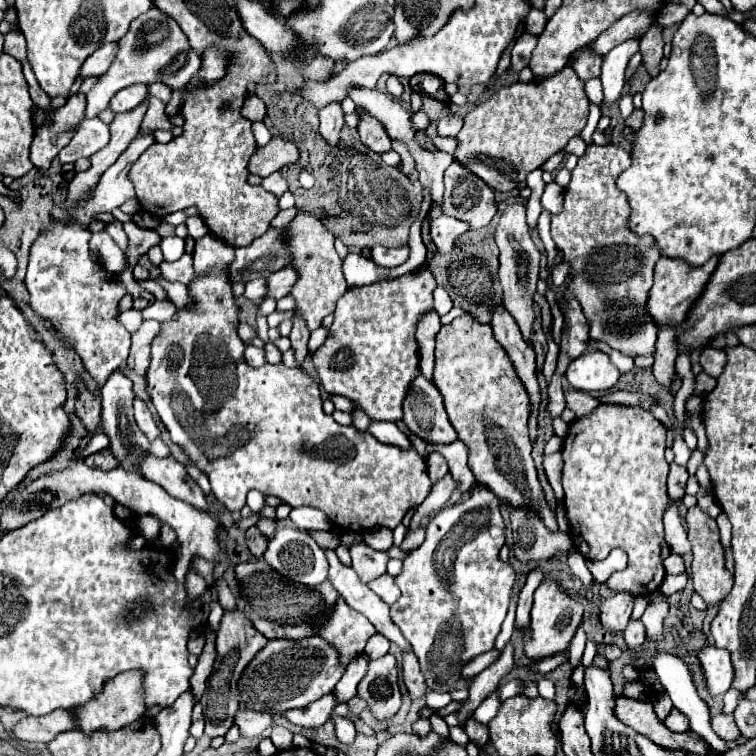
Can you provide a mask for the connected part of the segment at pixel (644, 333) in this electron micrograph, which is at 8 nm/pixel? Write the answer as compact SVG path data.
M589 146L571 172L563 212L551 218L551 236L565 254L563 260L571 262L573 280L567 284L565 296L575 296L581 302L591 326L591 338L601 340L627 356L653 356L657 326L647 318L645 308L653 266L661 254L651 238L639 238L627 230L631 210L627 198L619 194L615 178L629 164L631 156L621 146Z

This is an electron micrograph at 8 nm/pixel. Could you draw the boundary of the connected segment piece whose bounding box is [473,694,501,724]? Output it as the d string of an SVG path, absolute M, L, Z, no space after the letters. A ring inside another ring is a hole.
M493 694L493 696L489 696L489 698L485 698L485 700L481 702L481 706L473 712L473 718L475 718L479 724L487 724L487 722L497 714L499 706L501 706L501 702L499 702L497 694Z

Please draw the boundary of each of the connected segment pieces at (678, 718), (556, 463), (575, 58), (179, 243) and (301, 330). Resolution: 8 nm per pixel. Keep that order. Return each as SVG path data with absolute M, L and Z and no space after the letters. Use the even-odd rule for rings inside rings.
M672 708L664 722L665 726L672 732L683 733L690 730L689 721L684 714L678 712L676 708Z
M561 452L549 454L543 458L543 468L545 468L545 476L557 496L557 502L563 502L563 488L561 488L561 470L563 470L563 458Z
M587 46L585 50L575 50L571 56L571 68L577 72L577 76L583 82L601 76L601 62L603 62L603 56L593 54L591 50L587 50Z
M167 236L161 240L159 246L163 250L165 262L175 262L185 254L185 240L179 236Z
M293 318L293 330L289 334L289 340L291 340L291 348L295 352L295 362L297 362L297 366L301 366L309 352L307 350L309 330L307 330L307 326L303 326L303 322L299 322L299 318Z

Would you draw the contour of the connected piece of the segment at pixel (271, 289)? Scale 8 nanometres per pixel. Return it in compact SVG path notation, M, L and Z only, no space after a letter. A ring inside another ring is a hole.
M285 266L279 272L273 272L267 278L267 294L265 294L265 298L279 300L279 298L287 296L291 286L295 284L295 278L297 278L297 274L295 274L295 270L291 270L291 266Z

